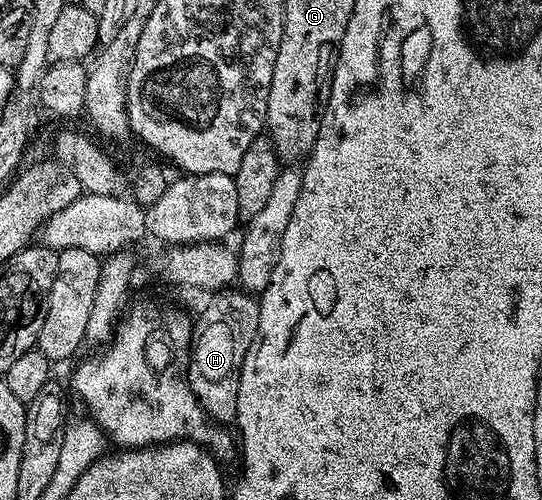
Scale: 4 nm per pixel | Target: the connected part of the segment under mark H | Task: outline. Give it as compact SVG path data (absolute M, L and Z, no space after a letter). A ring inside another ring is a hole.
M227 288L209 295L210 303L202 310L202 315L196 318L192 326L190 339L190 370L187 372L190 381L190 391L196 396L200 408L215 422L230 424L238 417L236 404L238 403L238 389L240 388L240 372L244 360L254 343L254 337L258 335L258 321L260 320L260 308L258 298L246 293L241 288Z

